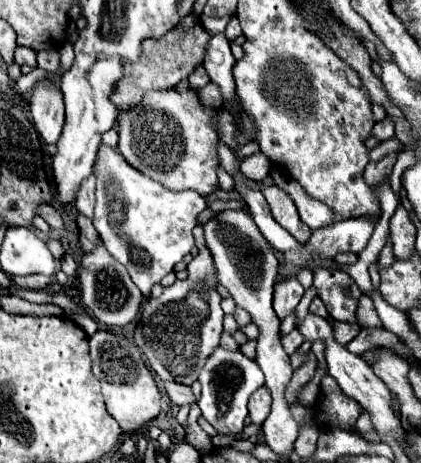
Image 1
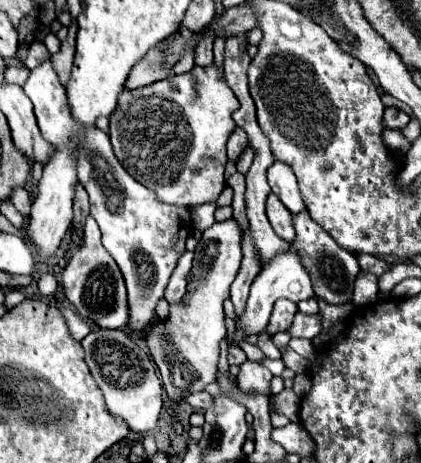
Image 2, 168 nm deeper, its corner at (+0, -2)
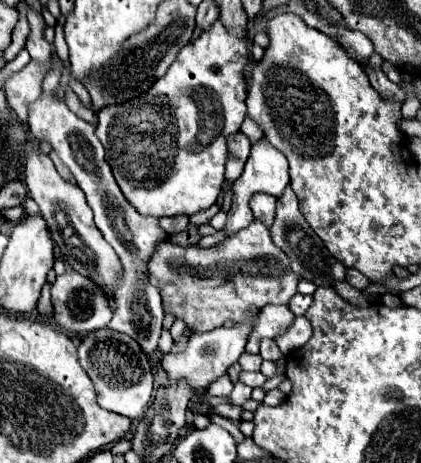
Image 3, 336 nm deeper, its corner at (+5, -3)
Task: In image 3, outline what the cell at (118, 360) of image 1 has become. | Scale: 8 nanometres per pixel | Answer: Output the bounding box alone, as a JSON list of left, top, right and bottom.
[78,328,154,420]

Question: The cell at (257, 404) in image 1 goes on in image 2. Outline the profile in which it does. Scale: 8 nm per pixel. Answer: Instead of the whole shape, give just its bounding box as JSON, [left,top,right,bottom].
[237,361,271,395]

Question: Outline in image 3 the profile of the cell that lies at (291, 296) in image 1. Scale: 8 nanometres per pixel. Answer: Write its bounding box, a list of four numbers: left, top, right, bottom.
[246,306,294,354]

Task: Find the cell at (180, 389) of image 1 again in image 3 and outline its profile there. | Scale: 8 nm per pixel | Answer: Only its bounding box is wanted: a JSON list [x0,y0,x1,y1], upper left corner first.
[214,404,242,422]

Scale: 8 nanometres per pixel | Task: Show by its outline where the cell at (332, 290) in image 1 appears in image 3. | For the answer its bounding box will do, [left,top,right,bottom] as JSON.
[270,186,346,286]

